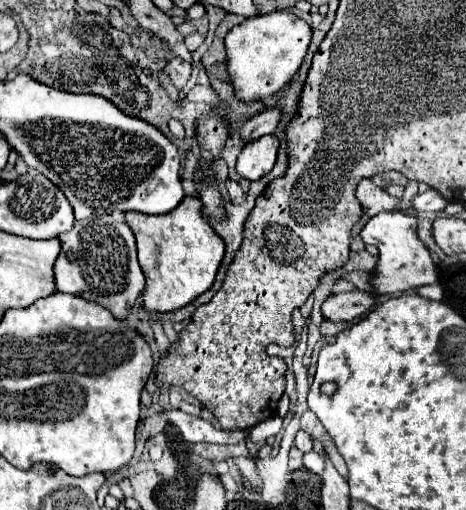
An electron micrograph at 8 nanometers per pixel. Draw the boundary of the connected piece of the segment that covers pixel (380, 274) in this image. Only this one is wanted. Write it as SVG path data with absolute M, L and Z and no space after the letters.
M381 212L363 226L361 238L369 240L369 244L379 248L379 260L371 270L369 284L373 288L373 296L389 296L399 294L423 284L437 282L435 264L429 256L429 250L417 236L417 218L405 212Z

